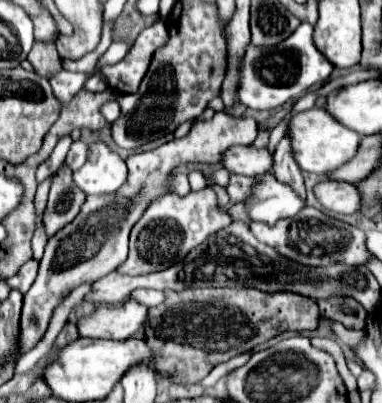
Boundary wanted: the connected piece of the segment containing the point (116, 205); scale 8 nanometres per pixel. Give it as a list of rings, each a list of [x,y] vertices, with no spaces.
[[[216,113],[210,121],[194,121],[190,133],[186,137],[180,139],[172,139],[152,151],[144,151],[144,153],[134,153],[130,157],[126,157],[126,167],[128,167],[128,179],[124,181],[124,185],[120,187],[120,191],[114,191],[112,195],[90,195],[86,197],[80,213],[76,215],[76,219],[68,225],[64,225],[64,229],[60,229],[56,235],[52,235],[46,243],[44,249],[44,257],[40,261],[40,269],[38,269],[38,277],[32,283],[32,287],[28,289],[28,293],[24,295],[24,307],[22,307],[22,315],[20,315],[20,355],[16,355],[18,359],[28,353],[32,347],[38,345],[38,341],[44,337],[48,323],[52,319],[54,309],[64,301],[64,297],[80,287],[82,283],[94,283],[96,279],[108,275],[110,271],[114,271],[126,257],[128,257],[128,235],[130,229],[134,227],[134,223],[142,217],[142,213],[148,209],[148,203],[152,203],[152,199],[158,199],[162,195],[168,193],[168,183],[172,177],[172,171],[178,165],[186,165],[186,163],[210,163],[210,165],[218,165],[222,153],[232,147],[232,145],[252,145],[252,141],[256,139],[256,121],[248,119],[248,117],[232,117],[228,113]]]

